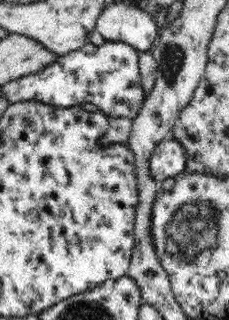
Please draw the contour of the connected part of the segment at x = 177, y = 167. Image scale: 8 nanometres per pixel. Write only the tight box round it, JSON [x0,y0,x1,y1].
[148,138,186,184]

